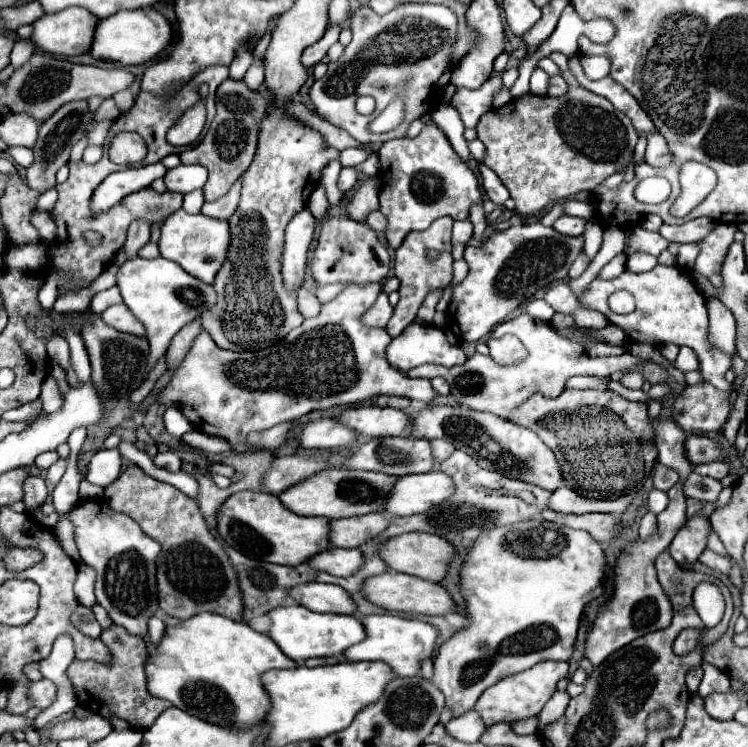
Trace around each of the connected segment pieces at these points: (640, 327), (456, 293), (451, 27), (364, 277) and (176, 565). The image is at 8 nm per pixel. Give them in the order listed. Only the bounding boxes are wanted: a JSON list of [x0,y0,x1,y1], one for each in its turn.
[[580,265,732,391],[446,223,582,341],[310,3,456,145],[310,211,390,287],[104,465,242,619]]

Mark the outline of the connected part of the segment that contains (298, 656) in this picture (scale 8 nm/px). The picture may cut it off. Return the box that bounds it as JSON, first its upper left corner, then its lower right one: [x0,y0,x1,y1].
[268,605,364,663]

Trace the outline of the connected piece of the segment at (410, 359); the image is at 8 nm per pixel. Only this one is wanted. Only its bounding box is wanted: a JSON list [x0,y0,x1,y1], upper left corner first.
[386,323,466,371]

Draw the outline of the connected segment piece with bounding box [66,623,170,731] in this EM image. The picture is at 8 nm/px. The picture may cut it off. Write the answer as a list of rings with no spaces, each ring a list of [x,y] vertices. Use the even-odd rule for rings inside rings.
[[[114,623],[112,627],[102,631],[100,641],[110,649],[110,663],[102,665],[98,661],[72,661],[66,671],[76,691],[78,705],[108,719],[114,731],[148,729],[158,719],[158,715],[170,707],[170,701],[156,699],[146,689],[144,663],[148,649],[144,645],[144,639],[126,633],[126,629]]]

